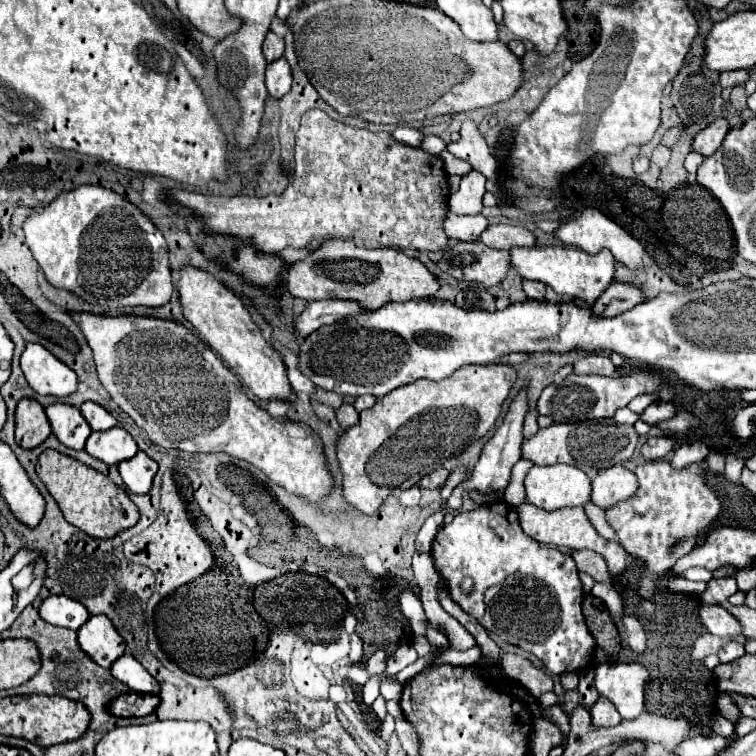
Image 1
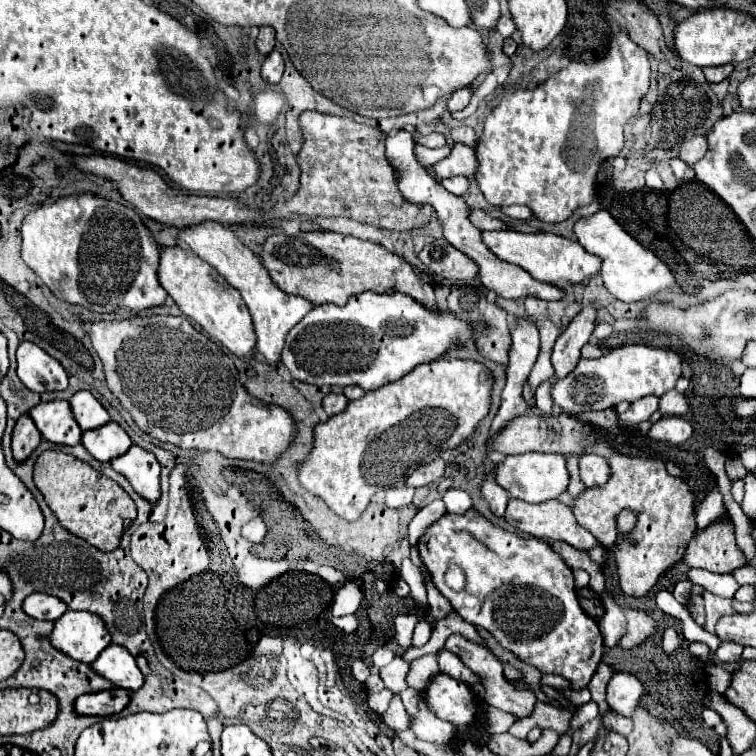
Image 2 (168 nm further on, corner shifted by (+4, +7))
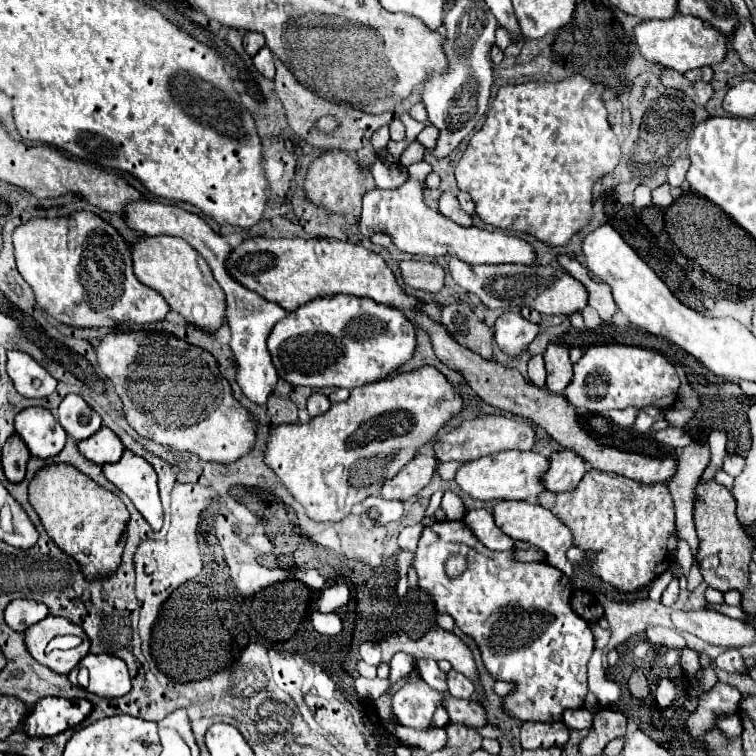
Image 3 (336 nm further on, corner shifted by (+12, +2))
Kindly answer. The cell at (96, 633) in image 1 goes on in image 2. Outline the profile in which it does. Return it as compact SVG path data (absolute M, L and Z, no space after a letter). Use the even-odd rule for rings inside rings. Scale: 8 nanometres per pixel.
M66 611L50 637L56 649L82 663L92 663L112 641L104 621L90 611Z

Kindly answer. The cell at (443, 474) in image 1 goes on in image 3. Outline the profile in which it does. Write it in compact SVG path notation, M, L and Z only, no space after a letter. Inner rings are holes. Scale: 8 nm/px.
M428 452L416 454L408 462L408 466L404 466L394 478L384 482L380 490L380 498L402 500L402 502L410 500L432 480L434 468L436 468L436 458L432 454Z

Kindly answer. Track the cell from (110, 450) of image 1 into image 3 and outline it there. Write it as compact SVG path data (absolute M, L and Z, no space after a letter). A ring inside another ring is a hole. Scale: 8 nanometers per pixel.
M100 428L94 436L86 438L84 442L78 442L78 450L94 464L106 464L106 462L118 462L122 452L124 452L124 444L122 440L110 430L110 428Z

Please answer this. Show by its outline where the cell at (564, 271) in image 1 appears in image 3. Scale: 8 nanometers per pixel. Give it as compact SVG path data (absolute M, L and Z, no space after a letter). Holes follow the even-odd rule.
M426 160L412 164L412 178L394 190L372 188L362 196L362 212L358 228L364 236L374 232L388 234L398 250L408 254L422 254L428 258L448 258L454 256L466 264L532 264L536 260L534 250L528 242L504 234L500 230L488 232L476 226L458 226L450 218L432 210L422 200L420 182L430 174L432 166Z

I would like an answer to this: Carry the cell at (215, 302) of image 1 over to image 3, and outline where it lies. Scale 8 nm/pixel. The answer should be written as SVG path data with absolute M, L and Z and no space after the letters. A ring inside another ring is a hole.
M140 236L136 244L130 244L134 276L154 290L158 290L168 306L178 312L188 324L216 332L226 320L226 304L224 292L220 290L218 282L214 280L206 260L184 240L176 236Z

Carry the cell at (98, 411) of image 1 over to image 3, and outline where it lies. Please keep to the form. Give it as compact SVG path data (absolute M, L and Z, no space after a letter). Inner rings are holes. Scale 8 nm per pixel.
M68 394L58 406L58 420L68 436L86 440L102 428L100 416L76 394Z

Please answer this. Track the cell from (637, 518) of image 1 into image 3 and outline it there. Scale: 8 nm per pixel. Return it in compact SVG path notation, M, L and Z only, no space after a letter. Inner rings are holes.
M588 470L580 484L572 492L556 494L542 492L538 496L540 506L550 510L560 522L564 522L572 532L572 542L576 548L594 552L590 562L590 570L594 576L612 584L622 592L636 592L638 588L648 586L656 576L666 572L676 556L676 516L674 516L674 500L664 484L642 484L630 480L626 476L616 476L600 470Z

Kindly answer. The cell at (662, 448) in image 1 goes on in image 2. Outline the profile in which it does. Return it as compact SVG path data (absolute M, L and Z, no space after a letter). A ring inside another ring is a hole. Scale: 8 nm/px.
M662 417L648 431L648 439L670 443L670 445L684 443L690 435L692 435L692 425L682 417Z

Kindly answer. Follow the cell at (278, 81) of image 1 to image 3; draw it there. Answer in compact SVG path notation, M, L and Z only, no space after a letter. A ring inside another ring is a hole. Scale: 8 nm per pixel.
M264 46L256 56L254 56L254 66L266 76L266 78L274 78L274 56L270 52L268 46Z

